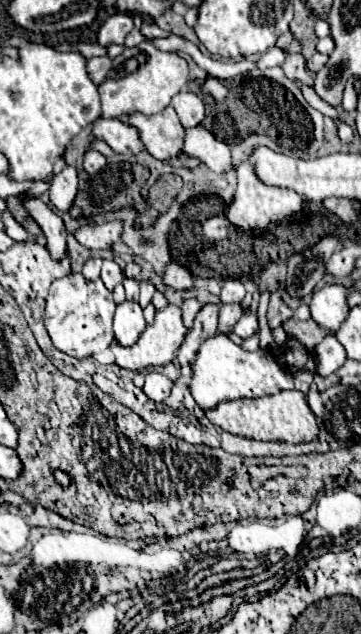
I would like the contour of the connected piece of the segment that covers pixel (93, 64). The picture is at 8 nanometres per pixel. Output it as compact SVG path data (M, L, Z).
M108 55L88 59L88 77L92 79L92 83L94 83L96 87L102 85L102 81L106 79L110 67L112 67L112 59L110 59Z

